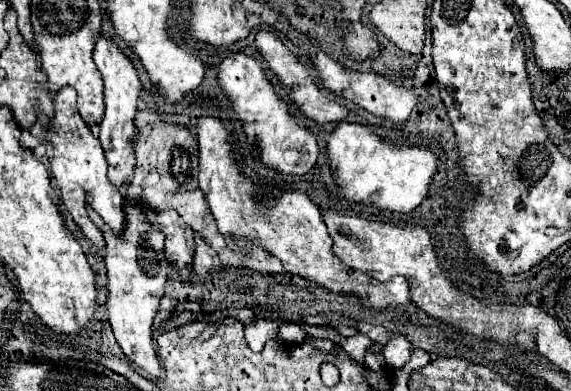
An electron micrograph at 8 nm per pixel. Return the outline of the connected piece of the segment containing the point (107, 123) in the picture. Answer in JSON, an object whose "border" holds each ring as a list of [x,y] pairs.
{"border":[[[102,36],[96,42],[94,62],[102,74],[102,80],[104,80],[104,102],[106,102],[106,116],[100,122],[98,138],[102,142],[104,156],[108,162],[108,178],[114,186],[122,186],[122,184],[132,180],[134,164],[136,164],[132,144],[134,144],[134,136],[138,136],[138,128],[134,124],[134,114],[136,114],[142,84],[140,84],[138,70],[134,68],[132,60],[108,36]]]}

